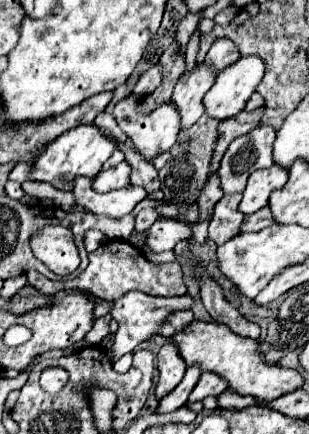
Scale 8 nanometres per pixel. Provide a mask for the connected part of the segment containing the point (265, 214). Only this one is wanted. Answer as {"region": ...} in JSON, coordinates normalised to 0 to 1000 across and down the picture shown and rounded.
{"region":[[[858,475],[858,479],[845,479],[838,488],[799,498],[799,516],[786,516],[786,530],[793,530],[793,535],[838,535],[838,530],[877,521],[877,516],[890,516],[890,502],[883,502],[883,493],[877,493],[877,479]]]}

